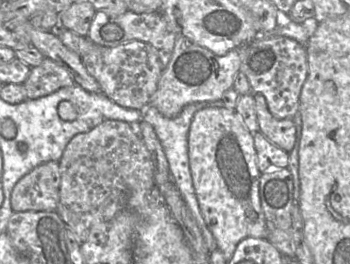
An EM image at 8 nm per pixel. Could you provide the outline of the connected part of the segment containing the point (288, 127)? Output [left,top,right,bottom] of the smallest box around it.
[254,94,298,152]

